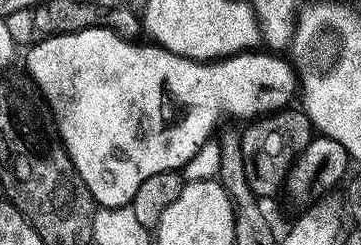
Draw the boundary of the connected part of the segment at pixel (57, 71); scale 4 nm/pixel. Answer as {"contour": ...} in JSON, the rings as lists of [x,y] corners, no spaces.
{"contour":[[[84,27],[62,33],[51,33],[48,39],[43,39],[40,43],[37,42],[32,42],[26,48],[28,50],[27,71],[31,74],[29,76],[30,82],[42,95],[43,101],[55,121],[55,130],[59,133],[59,142],[69,153],[78,175],[85,181],[86,188],[89,189],[90,195],[99,207],[128,206],[143,181],[148,180],[151,176],[162,176],[165,171],[173,169],[177,171],[183,168],[204,143],[212,138],[214,131],[218,128],[217,121],[221,115],[243,119],[242,121],[251,121],[274,111],[284,110],[290,104],[288,102],[292,99],[293,93],[298,92],[298,75],[290,60],[271,51],[264,51],[265,53],[261,53],[262,51],[239,52],[236,55],[224,56],[221,60],[202,61],[183,58],[155,43],[143,45],[141,41],[123,39],[107,27]]]}

